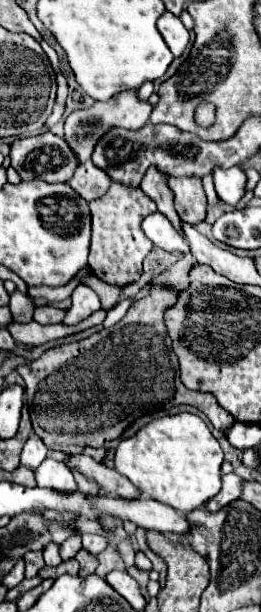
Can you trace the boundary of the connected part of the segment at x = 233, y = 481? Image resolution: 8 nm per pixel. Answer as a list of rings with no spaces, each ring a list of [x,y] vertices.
[[[231,472],[231,474],[223,476],[223,486],[221,486],[217,498],[213,498],[213,502],[205,502],[203,508],[209,512],[217,512],[223,506],[227,506],[229,502],[237,500],[239,496],[241,496],[241,478],[235,472]]]

